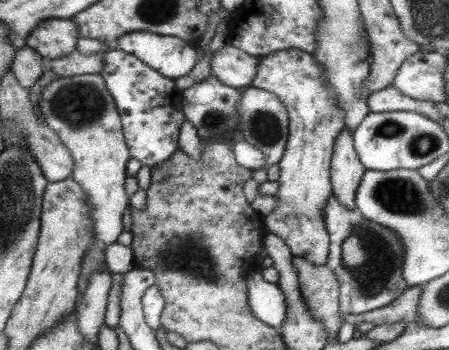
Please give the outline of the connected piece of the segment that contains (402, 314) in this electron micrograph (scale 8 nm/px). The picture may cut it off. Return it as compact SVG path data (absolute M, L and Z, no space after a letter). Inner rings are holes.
M421 286L407 287L402 295L392 300L386 307L380 307L372 312L359 315L341 314L341 317L353 325L364 321L373 322L376 325L400 321L416 323L419 322L417 304L421 292Z

